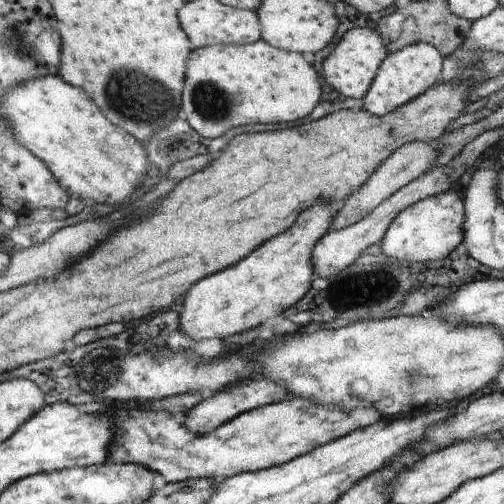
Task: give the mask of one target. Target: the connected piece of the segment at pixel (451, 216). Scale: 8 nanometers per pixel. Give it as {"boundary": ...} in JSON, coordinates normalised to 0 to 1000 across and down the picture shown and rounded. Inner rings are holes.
{"boundary":[[[903,377],[861,385],[794,421],[754,478],[754,496],[762,508],[804,520],[843,522],[881,516],[919,480],[921,437],[925,437],[921,399]]]}

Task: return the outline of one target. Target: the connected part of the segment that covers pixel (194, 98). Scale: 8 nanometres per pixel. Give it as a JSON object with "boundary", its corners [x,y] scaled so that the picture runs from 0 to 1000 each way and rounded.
{"boundary":[[[520,77],[504,87],[421,89],[383,97],[373,111],[359,218],[369,226],[371,244],[397,270],[433,274],[468,250],[575,246],[607,234],[635,202],[637,183],[627,139],[595,105],[544,95]]]}

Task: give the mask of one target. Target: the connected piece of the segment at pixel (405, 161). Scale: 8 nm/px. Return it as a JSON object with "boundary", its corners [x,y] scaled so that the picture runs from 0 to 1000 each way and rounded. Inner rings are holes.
{"boundary":[[[871,280],[861,288],[853,282],[815,282],[786,296],[758,325],[750,337],[712,373],[710,381],[694,387],[679,407],[679,413],[659,433],[659,444],[651,460],[675,456],[718,437],[734,425],[746,409],[758,405],[772,389],[788,377],[806,369],[812,361],[825,357],[835,345],[851,339],[857,325],[865,321],[873,298]]]}

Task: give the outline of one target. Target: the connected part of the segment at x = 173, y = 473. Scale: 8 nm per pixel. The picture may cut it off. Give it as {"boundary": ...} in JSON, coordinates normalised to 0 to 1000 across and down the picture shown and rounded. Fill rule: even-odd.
{"boundary":[[[581,788],[560,798],[524,804],[522,808],[482,817],[409,861],[385,861],[367,841],[357,841],[349,829],[329,815],[258,812],[234,817],[222,813],[228,833],[228,861],[232,881],[224,891],[218,913],[226,919],[270,919],[286,923],[294,933],[313,937],[325,944],[331,958],[371,954],[373,950],[442,952],[480,940],[482,937],[508,937],[542,925],[556,925],[591,909],[601,901],[619,897],[631,885],[649,883],[671,873],[702,853],[730,849],[762,829],[754,813],[742,810],[702,810],[696,815],[679,815],[657,804],[635,804],[611,790]]]}

